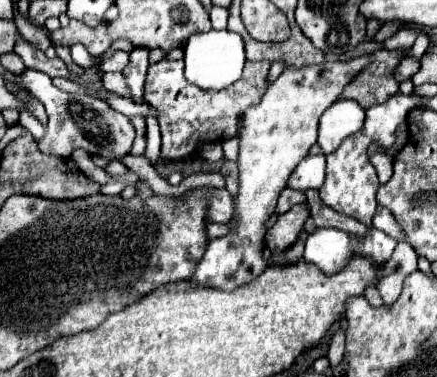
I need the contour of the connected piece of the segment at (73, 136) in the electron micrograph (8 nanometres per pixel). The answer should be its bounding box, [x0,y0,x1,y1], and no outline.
[16,68,136,161]

